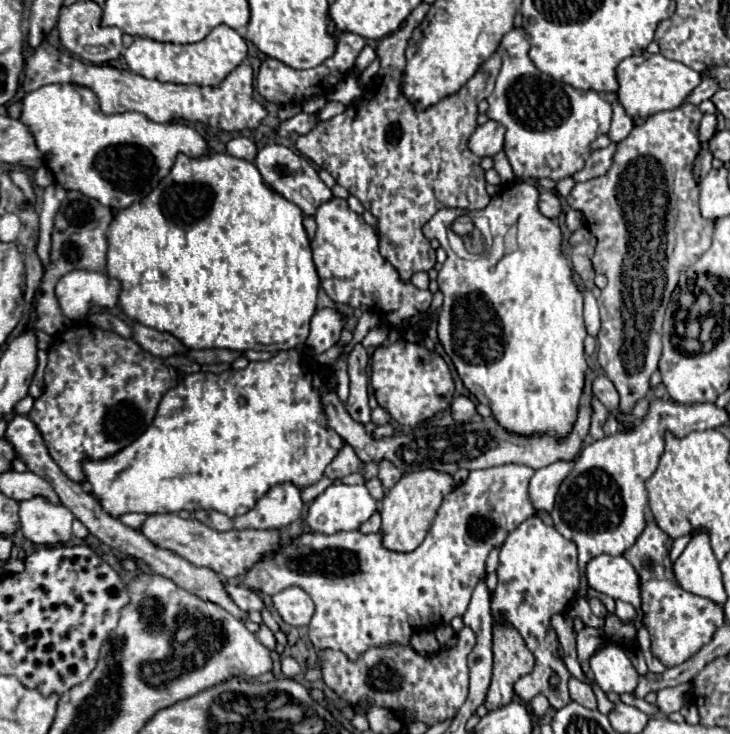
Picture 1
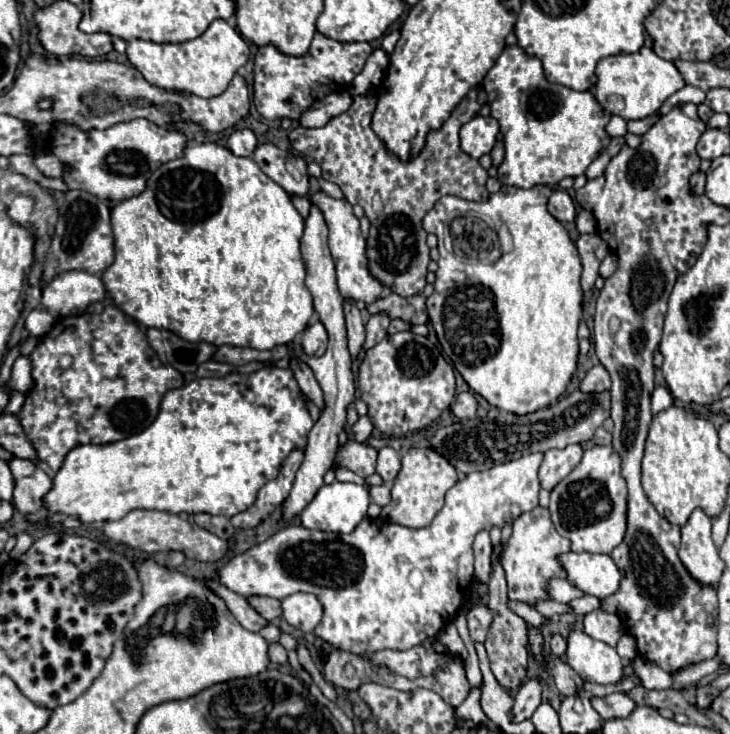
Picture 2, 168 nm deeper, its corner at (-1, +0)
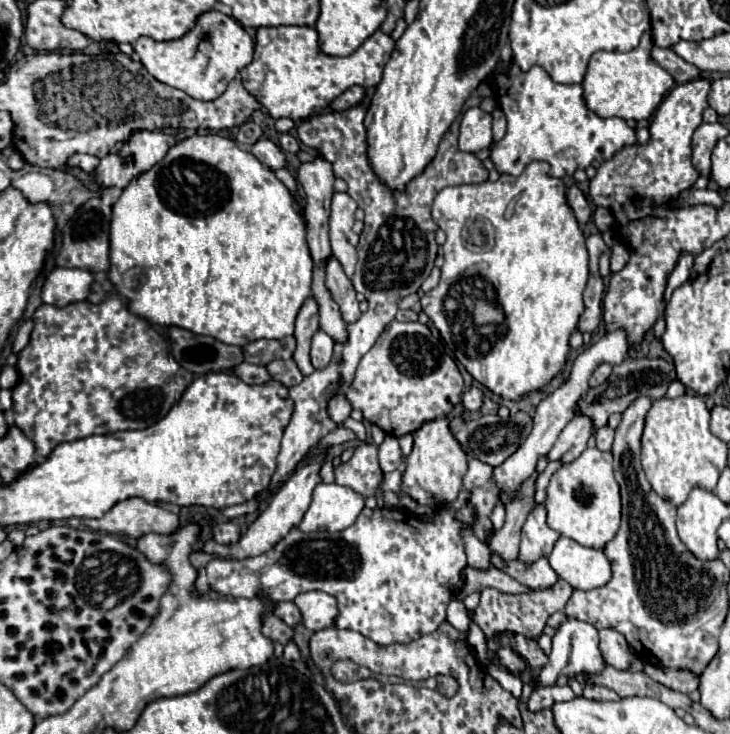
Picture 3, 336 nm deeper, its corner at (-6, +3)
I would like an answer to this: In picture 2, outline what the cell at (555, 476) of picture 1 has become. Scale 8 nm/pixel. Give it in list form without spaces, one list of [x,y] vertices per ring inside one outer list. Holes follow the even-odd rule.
[[[571,444],[569,448],[563,448],[563,450],[545,452],[543,464],[539,468],[541,488],[551,492],[581,462],[581,456],[583,456],[583,450],[579,444]]]

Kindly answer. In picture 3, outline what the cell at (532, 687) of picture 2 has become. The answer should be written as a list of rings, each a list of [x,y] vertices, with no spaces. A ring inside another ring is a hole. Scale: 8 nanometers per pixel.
[[[566,619],[560,623],[552,637],[552,653],[548,657],[546,667],[540,671],[540,675],[534,679],[536,685],[554,685],[560,675],[574,677],[576,673],[600,673],[604,669],[604,661],[598,649],[598,631],[594,625],[578,621],[578,619]]]

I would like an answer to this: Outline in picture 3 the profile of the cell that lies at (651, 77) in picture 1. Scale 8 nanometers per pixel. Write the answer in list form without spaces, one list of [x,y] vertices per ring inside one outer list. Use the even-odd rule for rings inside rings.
[[[646,31],[640,39],[640,45],[632,51],[596,51],[590,57],[586,75],[582,79],[584,103],[598,117],[620,117],[620,119],[648,119],[656,107],[662,103],[664,95],[674,87],[674,79],[650,57],[652,37]]]

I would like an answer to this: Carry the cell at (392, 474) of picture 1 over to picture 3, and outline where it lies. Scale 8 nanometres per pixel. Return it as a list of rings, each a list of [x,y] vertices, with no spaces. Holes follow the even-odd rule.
[[[386,435],[386,439],[378,447],[378,459],[380,459],[380,467],[384,473],[390,473],[390,471],[402,467],[404,455],[402,455],[398,439],[394,435]]]

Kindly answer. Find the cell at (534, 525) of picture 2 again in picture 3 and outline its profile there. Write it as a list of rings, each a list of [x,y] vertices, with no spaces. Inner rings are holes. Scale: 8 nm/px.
[[[536,505],[536,509],[528,515],[522,527],[522,543],[520,543],[520,557],[522,561],[534,561],[534,557],[548,557],[554,541],[558,541],[560,533],[554,533],[546,525],[546,509]]]

